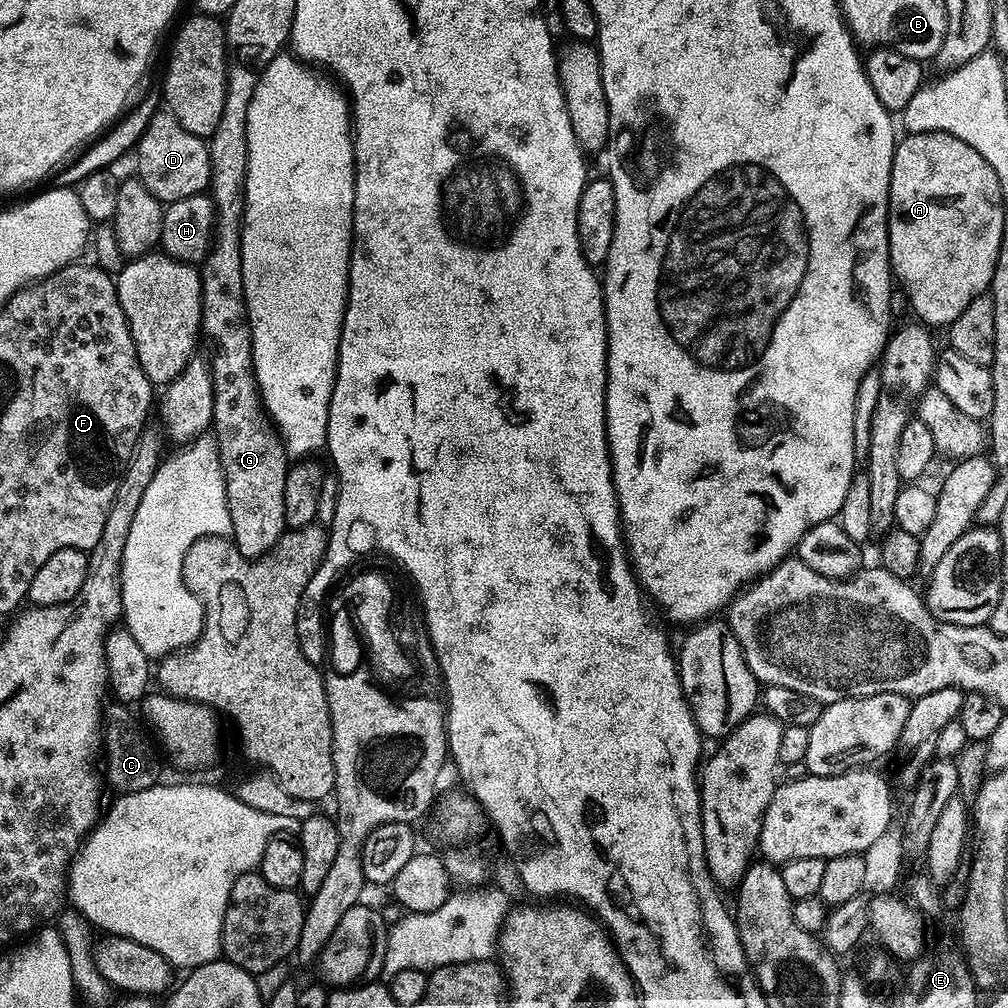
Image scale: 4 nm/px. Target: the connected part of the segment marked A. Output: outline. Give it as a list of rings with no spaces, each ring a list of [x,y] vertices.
[[[910,132],[897,143],[890,170],[890,190],[888,191],[888,260],[892,264],[893,277],[898,281],[899,287],[900,284],[904,287],[904,292],[908,295],[913,310],[916,311],[917,321],[928,326],[952,324],[954,318],[958,318],[958,314],[962,314],[962,310],[966,310],[966,306],[974,302],[974,298],[985,295],[991,289],[1000,253],[1000,243],[1006,235],[1004,204],[1006,204],[1006,198],[1002,194],[1002,186],[998,186],[998,174],[994,174],[990,162],[986,162],[986,158],[982,158],[982,154],[974,150],[974,146],[966,146],[962,138],[954,138],[954,134],[945,132]]]

